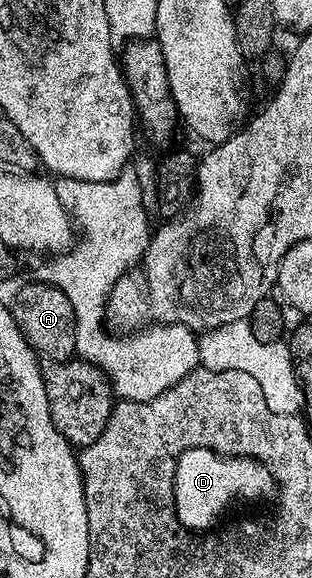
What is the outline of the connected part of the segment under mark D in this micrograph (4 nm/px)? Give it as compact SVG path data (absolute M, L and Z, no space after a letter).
M190 449L177 459L175 468L175 514L186 529L207 531L216 524L215 520L230 507L231 501L240 497L243 501L255 501L273 489L273 478L270 471L260 461L252 457L223 457L211 449Z

